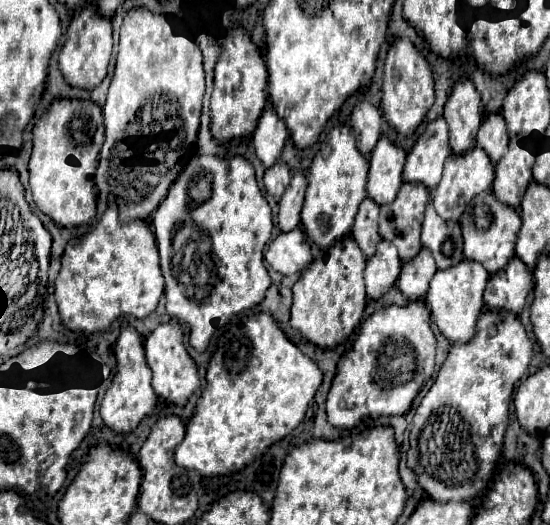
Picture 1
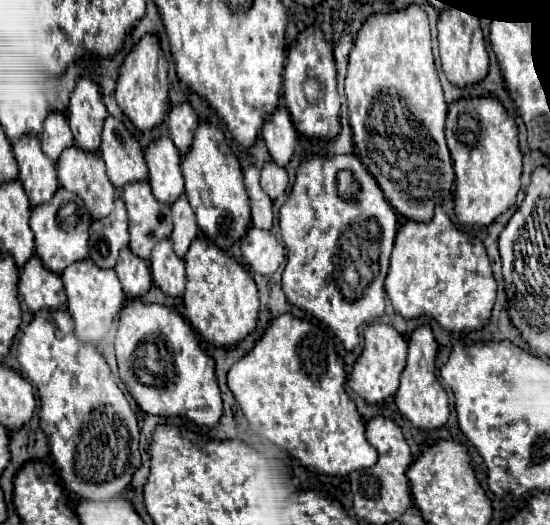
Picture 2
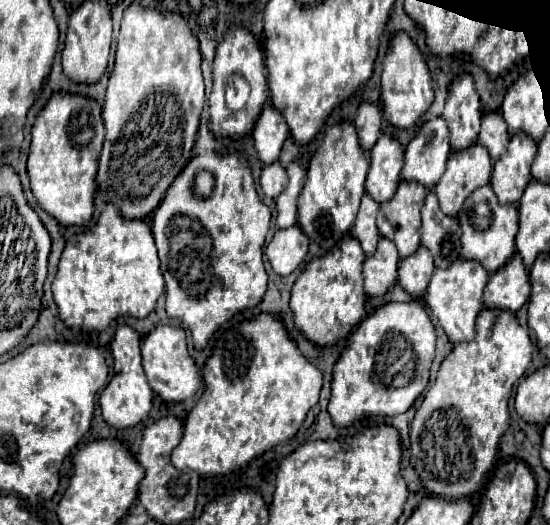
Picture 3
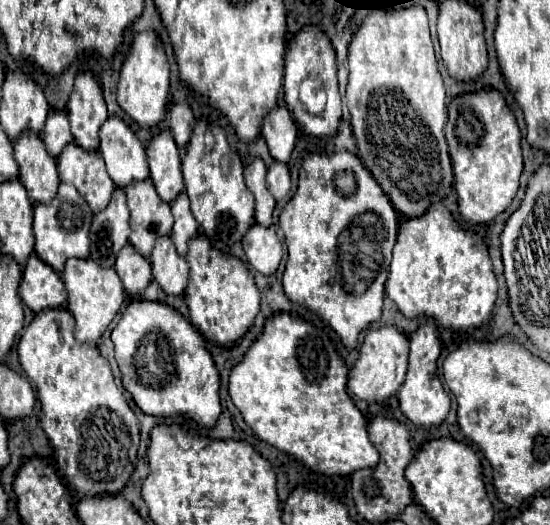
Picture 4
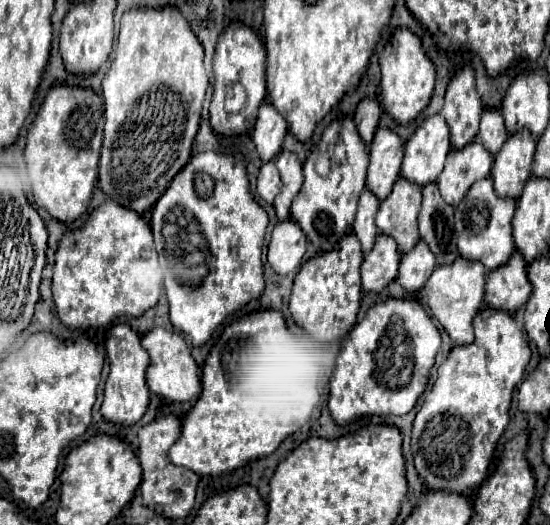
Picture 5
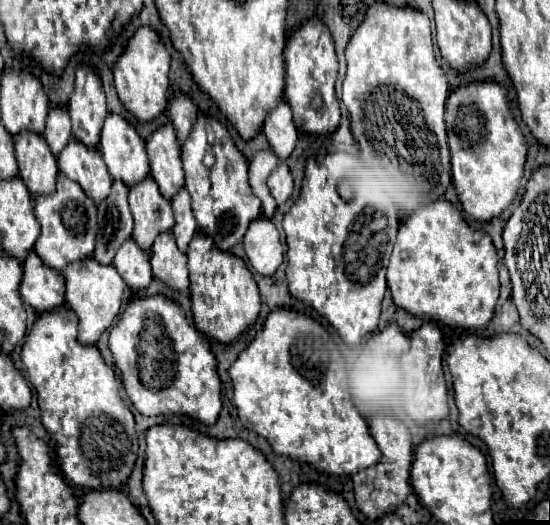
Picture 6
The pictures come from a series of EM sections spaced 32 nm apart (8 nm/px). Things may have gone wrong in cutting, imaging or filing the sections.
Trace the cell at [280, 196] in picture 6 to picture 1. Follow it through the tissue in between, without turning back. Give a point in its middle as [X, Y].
[277, 179]

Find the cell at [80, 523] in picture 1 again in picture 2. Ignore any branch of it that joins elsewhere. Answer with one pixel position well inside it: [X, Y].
[443, 487]

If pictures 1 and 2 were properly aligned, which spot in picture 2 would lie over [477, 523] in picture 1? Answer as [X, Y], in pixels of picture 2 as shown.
[72, 523]

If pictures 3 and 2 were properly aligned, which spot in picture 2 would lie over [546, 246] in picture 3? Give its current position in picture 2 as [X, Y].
[3, 246]

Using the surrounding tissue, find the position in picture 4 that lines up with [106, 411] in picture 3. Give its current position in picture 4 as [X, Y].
[443, 411]

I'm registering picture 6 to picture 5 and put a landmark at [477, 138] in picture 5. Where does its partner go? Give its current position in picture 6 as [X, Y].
[72, 138]

